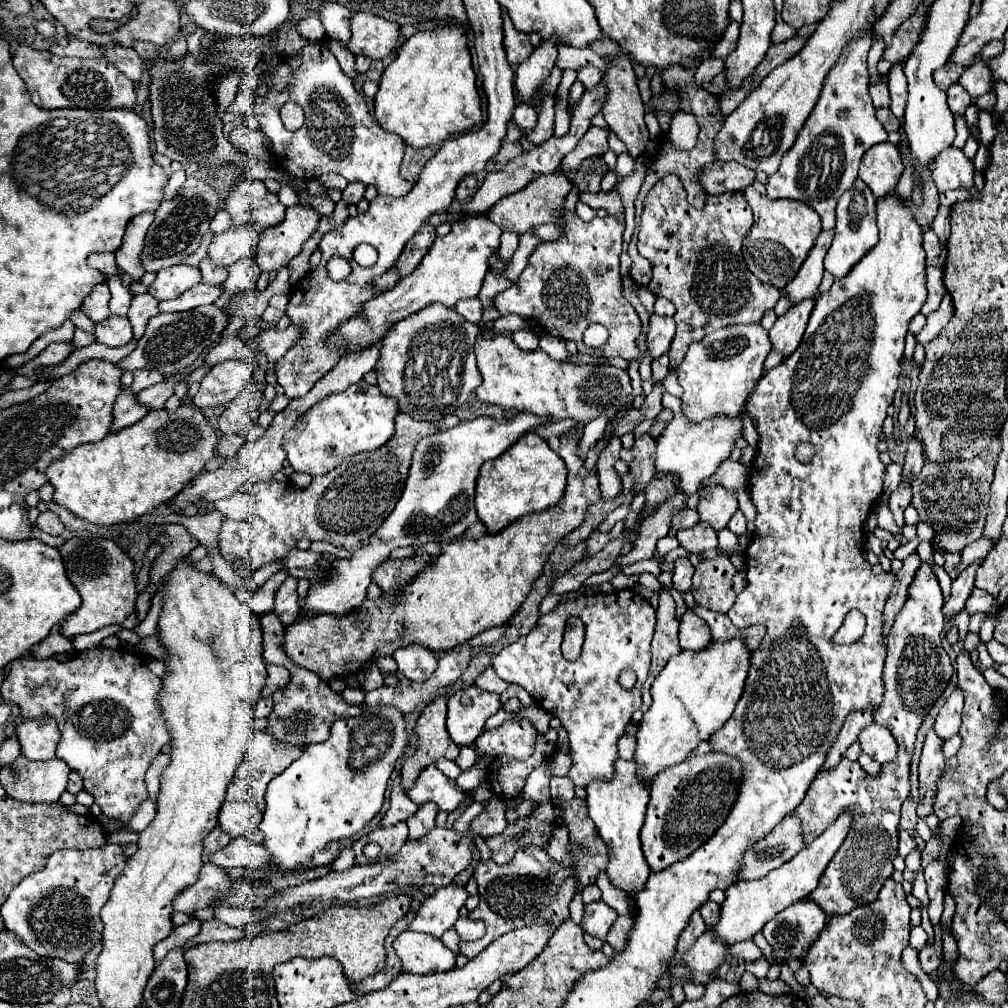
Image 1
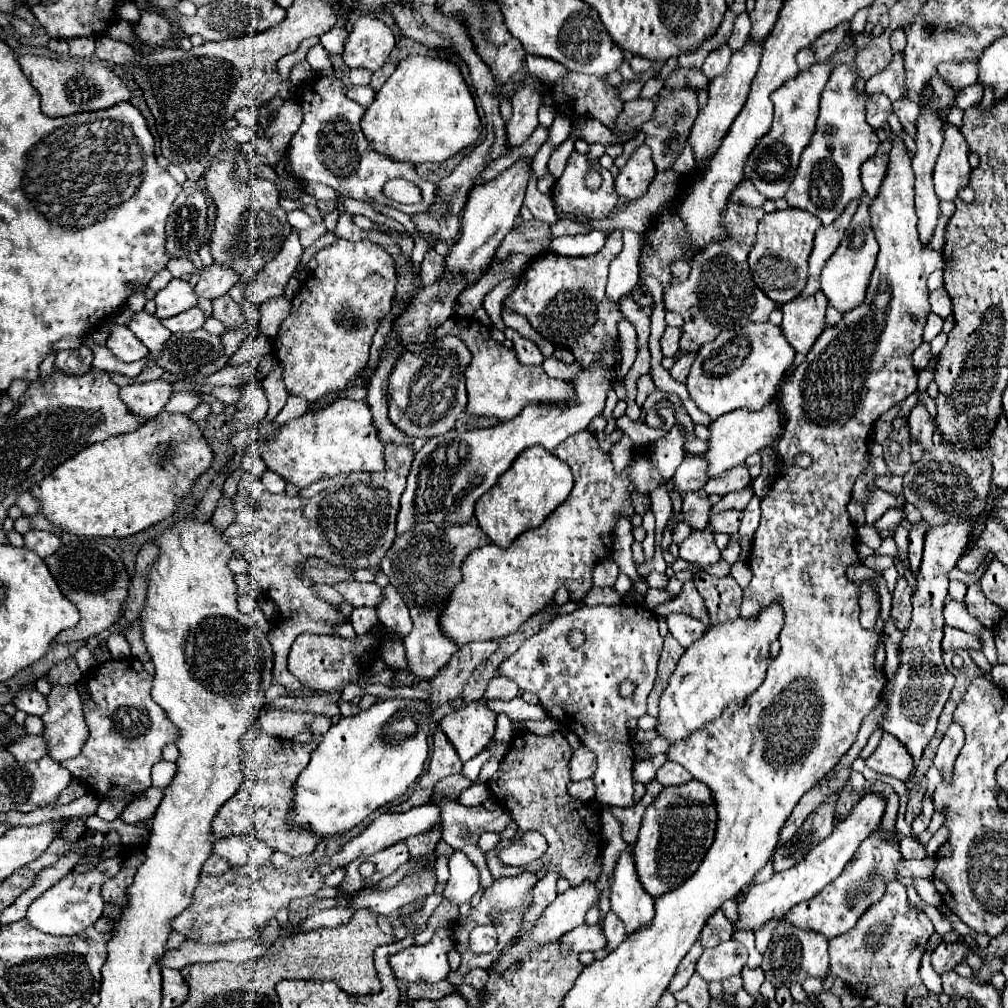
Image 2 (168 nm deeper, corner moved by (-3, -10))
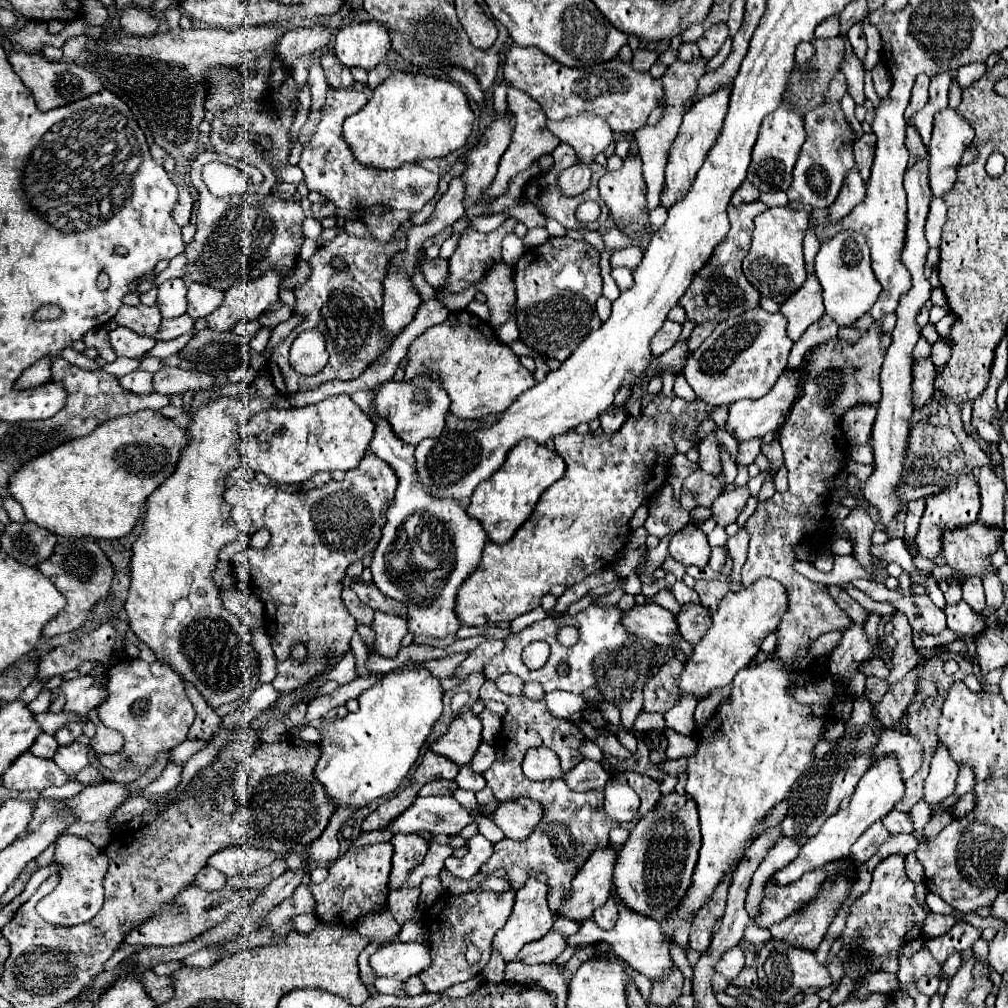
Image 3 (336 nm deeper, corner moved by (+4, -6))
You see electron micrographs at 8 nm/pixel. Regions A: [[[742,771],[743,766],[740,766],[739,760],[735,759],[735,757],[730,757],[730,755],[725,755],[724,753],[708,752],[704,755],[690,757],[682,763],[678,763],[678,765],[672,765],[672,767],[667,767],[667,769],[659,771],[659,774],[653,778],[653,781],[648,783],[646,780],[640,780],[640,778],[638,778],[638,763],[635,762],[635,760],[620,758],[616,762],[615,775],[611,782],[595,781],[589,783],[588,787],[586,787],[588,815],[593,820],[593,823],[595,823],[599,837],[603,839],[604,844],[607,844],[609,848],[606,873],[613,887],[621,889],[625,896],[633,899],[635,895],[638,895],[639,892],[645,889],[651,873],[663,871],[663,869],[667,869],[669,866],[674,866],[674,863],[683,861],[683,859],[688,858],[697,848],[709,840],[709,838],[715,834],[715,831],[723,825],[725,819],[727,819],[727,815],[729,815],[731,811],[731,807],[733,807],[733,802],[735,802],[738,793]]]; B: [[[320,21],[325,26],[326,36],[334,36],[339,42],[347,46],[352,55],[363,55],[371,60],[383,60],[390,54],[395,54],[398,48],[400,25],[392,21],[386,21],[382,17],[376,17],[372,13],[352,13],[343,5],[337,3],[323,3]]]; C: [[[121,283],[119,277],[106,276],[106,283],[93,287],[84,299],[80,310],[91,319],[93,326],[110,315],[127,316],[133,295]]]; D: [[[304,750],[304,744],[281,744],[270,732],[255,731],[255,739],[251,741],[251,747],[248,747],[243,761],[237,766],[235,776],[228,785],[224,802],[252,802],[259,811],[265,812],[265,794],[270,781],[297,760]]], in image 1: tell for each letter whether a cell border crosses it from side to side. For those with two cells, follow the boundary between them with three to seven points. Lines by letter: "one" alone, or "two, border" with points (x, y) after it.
A: two, border (649, 783), (649, 797), (639, 832), (639, 840), (643, 858), (652, 872)
B: two, border (354, 13), (350, 18), (351, 35), (347, 40), (347, 45)
C: two, border (106, 283), (110, 293), (108, 309), (112, 314)
D: one

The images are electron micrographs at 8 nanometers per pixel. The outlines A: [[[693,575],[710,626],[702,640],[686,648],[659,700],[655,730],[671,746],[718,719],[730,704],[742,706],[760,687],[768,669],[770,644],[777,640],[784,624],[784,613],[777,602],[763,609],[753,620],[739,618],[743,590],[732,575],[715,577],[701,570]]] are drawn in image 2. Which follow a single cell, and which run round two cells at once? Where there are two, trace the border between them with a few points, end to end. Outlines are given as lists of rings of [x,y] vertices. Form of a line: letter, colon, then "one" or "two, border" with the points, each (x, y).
A: two, border (738, 618), (736, 617), (730, 621), (710, 626)

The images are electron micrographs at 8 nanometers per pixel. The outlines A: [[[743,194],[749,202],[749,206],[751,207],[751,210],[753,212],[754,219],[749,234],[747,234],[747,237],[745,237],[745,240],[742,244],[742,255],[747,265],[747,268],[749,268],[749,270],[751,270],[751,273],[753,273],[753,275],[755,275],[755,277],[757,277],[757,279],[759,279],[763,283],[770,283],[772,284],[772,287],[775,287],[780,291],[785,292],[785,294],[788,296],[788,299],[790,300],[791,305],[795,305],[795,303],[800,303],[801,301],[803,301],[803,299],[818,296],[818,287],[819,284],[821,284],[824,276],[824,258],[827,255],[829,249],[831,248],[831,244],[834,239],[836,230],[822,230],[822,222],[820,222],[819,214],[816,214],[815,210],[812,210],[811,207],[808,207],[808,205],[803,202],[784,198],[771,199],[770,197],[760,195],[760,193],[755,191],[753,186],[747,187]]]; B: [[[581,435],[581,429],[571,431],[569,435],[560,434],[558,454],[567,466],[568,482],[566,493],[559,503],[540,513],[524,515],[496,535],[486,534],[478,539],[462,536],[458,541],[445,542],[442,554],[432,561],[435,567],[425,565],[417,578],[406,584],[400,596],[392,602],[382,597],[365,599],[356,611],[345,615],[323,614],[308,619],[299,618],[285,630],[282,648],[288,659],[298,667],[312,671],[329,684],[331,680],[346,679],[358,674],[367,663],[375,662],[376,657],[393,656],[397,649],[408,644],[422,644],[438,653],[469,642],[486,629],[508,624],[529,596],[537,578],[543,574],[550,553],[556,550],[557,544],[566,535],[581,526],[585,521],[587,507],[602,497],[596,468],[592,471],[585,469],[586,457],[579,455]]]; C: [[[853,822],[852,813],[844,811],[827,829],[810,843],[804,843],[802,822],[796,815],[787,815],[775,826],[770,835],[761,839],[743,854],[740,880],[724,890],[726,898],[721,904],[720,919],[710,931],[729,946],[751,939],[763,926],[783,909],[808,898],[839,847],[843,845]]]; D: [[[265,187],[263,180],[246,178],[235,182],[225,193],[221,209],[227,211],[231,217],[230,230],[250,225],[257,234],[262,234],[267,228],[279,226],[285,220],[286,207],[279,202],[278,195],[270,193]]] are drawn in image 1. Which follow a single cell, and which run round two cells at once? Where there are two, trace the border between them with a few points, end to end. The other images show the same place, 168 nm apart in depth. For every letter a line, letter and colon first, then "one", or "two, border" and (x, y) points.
A: two, border (822, 230), (798, 268), (796, 275), (783, 290)
B: one
C: two, border (806, 844), (783, 864), (773, 868), (763, 876), (756, 879), (740, 880)
D: one

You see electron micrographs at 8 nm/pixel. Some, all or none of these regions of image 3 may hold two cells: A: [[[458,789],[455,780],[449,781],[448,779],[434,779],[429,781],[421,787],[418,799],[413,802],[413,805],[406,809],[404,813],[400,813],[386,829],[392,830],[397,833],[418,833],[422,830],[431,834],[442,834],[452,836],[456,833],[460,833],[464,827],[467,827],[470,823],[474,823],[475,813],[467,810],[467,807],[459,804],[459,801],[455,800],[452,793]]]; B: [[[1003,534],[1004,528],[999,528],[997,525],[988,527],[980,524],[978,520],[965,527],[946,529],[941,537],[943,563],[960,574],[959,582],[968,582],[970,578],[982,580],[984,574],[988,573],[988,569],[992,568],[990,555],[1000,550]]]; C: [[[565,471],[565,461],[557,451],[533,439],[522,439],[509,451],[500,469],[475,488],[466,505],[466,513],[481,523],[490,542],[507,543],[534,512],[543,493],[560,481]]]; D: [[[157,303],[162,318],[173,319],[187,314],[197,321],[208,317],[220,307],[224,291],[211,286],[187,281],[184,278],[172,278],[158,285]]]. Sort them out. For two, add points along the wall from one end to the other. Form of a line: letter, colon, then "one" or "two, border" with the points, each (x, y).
A: two, border (451, 795), (438, 794), (418, 797)
B: one
C: one
D: two, border (187, 281), (187, 292), (185, 295), (187, 301), (186, 313)

